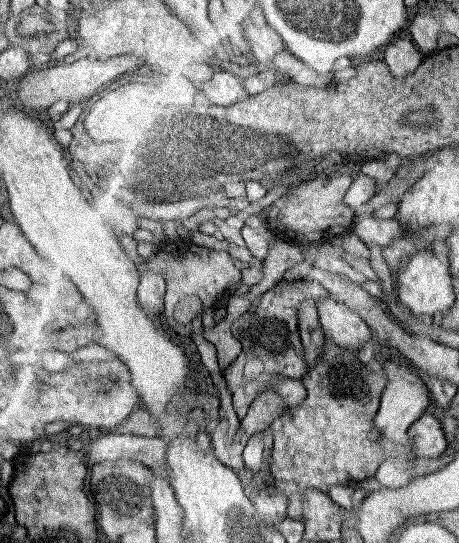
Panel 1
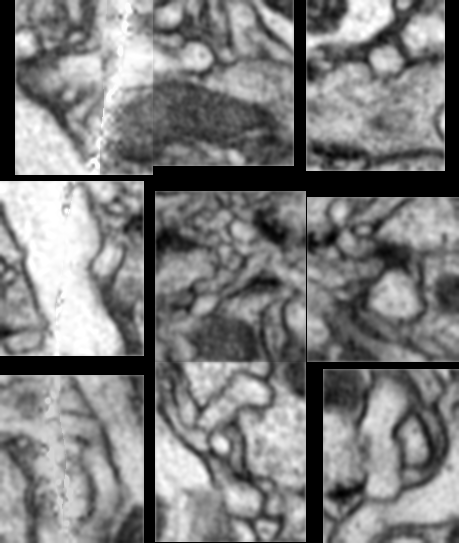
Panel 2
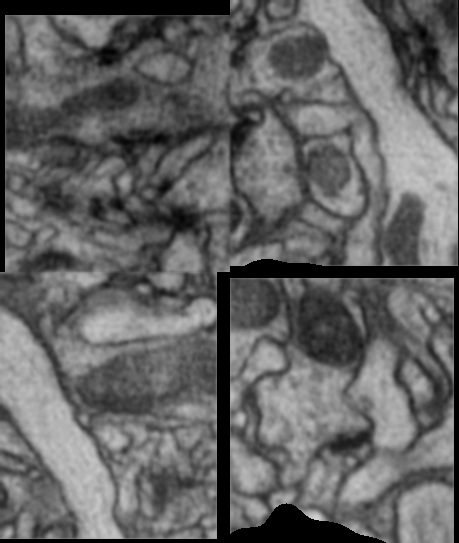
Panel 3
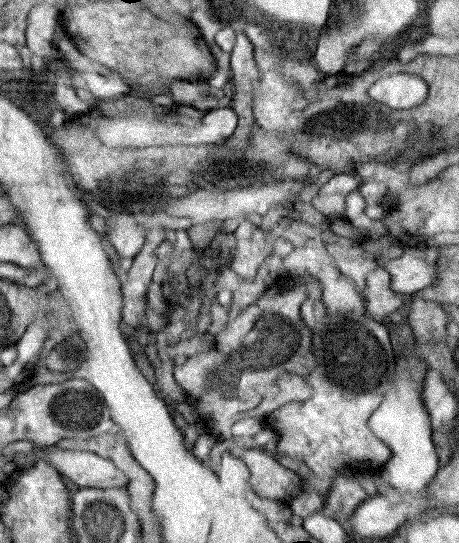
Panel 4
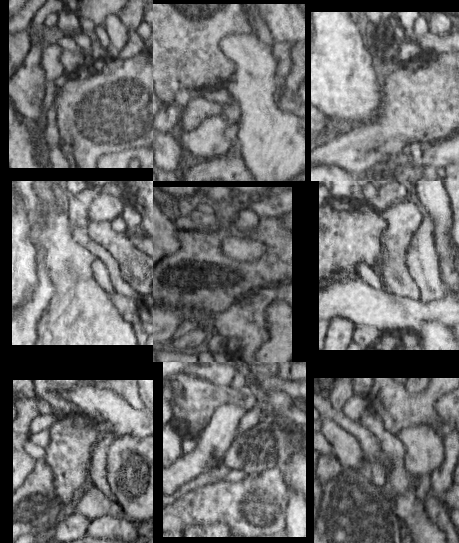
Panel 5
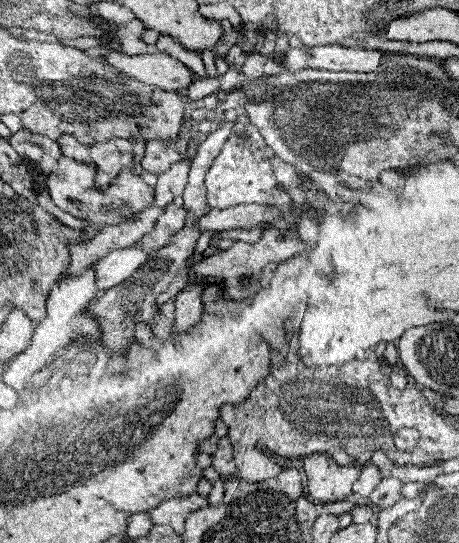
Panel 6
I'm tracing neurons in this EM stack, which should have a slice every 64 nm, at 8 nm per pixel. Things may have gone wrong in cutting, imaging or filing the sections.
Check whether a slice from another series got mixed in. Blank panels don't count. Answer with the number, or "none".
6

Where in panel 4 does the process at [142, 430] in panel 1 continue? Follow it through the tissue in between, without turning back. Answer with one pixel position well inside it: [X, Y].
[102, 445]

